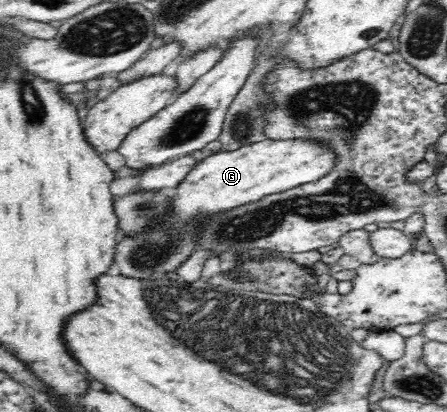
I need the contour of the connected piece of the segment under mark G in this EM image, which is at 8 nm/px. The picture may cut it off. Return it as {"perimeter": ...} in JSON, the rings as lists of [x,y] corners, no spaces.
{"perimeter":[[[317,138],[266,140],[246,145],[235,151],[218,151],[199,161],[173,195],[173,215],[165,225],[139,237],[123,237],[116,245],[114,262],[120,273],[137,278],[164,277],[191,255],[196,225],[213,212],[228,210],[263,196],[317,181],[335,169],[339,154],[331,142]]]}

